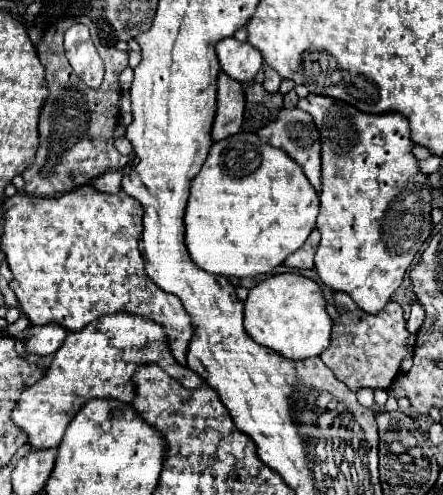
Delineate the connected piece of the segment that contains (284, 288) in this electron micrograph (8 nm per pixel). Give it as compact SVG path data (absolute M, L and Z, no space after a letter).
M276 273L250 289L244 307L244 327L256 343L288 359L306 359L326 351L334 321L326 311L326 299L316 281L298 273Z

